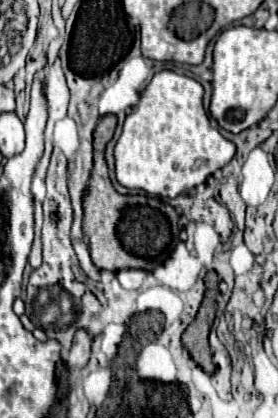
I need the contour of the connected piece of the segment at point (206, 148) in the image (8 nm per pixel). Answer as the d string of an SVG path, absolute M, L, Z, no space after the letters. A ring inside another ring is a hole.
M159 71L141 93L141 103L127 115L123 133L115 145L115 173L117 181L129 189L143 189L161 197L177 197L189 189L205 183L209 175L225 167L235 155L235 145L227 141L217 129L209 125L209 117L203 107L203 87L187 77L173 71Z

